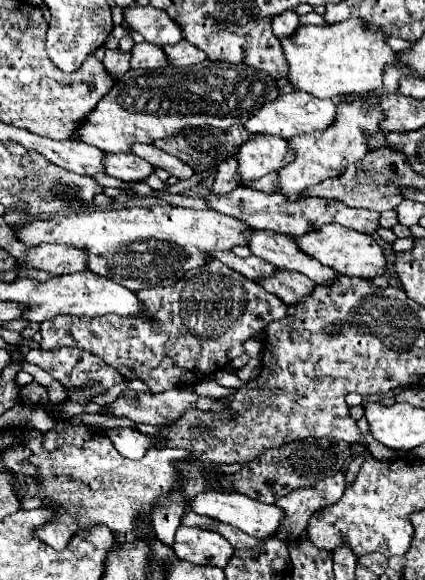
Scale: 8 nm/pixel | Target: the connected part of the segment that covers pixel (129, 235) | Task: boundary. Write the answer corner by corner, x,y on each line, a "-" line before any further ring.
170,204
148,208
122,208
110,212
58,214
50,220
32,220
18,230
26,246
40,242
72,244
90,252
90,270
106,276
128,290
172,286
188,270
210,260
210,252
230,252
234,246
248,246
252,226
216,210
192,210

